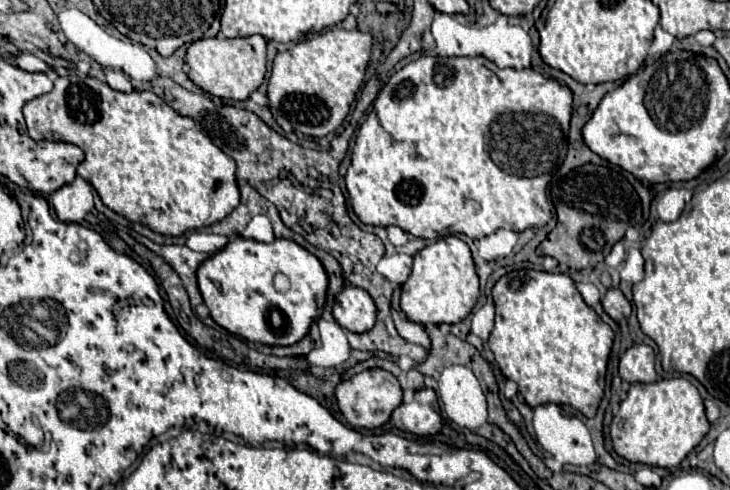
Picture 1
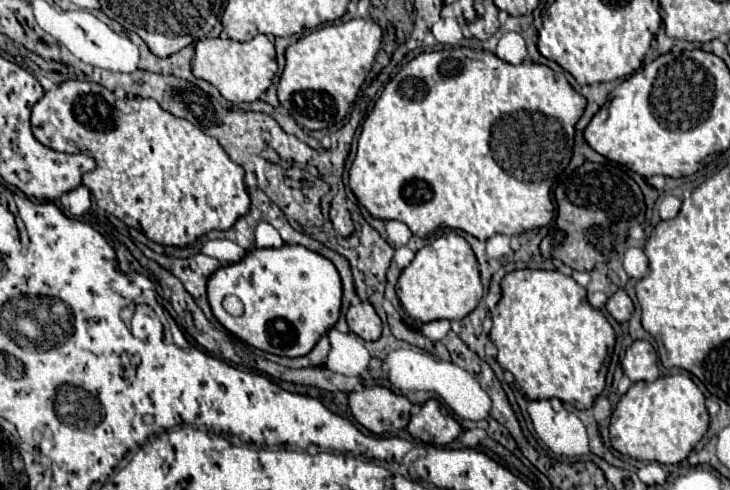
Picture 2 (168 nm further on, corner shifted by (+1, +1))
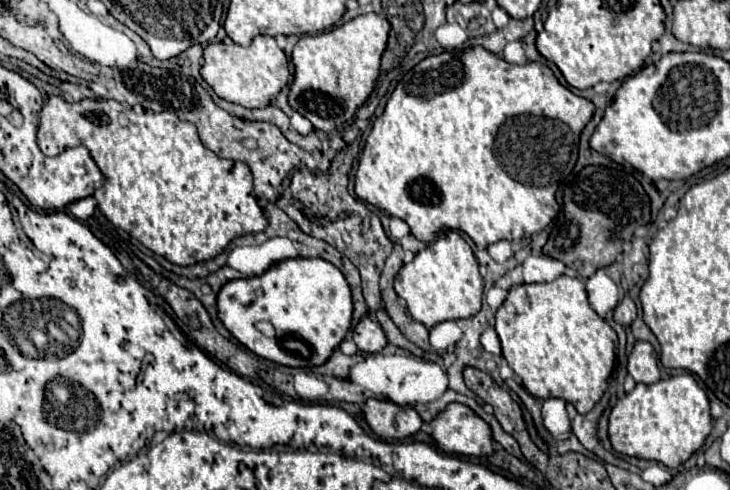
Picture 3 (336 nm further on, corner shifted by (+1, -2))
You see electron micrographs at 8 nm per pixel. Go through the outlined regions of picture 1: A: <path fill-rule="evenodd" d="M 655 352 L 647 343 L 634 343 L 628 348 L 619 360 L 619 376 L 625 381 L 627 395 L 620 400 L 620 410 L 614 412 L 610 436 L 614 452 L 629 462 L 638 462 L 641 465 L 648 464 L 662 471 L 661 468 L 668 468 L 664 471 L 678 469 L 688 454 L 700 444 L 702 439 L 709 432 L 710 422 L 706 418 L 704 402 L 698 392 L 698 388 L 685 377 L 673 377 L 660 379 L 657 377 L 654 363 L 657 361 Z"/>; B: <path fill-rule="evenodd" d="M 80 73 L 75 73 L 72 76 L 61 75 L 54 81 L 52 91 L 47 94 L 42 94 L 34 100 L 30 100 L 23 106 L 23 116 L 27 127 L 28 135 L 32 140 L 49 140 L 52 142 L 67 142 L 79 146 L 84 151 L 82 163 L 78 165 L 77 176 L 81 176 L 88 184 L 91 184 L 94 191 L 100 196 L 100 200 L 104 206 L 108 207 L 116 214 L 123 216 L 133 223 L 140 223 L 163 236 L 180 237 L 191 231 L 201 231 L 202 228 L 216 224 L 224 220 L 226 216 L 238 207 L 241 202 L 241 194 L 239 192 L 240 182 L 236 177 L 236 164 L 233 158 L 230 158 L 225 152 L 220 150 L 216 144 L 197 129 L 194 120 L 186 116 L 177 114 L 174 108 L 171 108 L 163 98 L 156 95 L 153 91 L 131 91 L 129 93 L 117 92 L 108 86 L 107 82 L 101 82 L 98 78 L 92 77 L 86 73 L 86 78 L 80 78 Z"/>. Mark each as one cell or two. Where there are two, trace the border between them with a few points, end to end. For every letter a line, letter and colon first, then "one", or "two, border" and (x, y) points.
A: two, border (658, 378), (650, 382), (634, 382), (628, 385)
B: one

